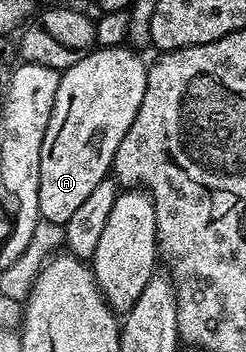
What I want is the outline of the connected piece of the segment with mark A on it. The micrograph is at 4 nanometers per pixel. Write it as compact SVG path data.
M127 44L104 46L92 50L60 73L53 116L49 116L49 128L45 128L45 140L41 144L41 192L37 192L37 200L42 221L66 226L69 216L77 212L78 206L93 193L93 188L112 173L117 148L121 140L125 140L125 132L129 132L137 108L141 108L141 96L145 96L148 63L143 62L139 54L142 53Z

